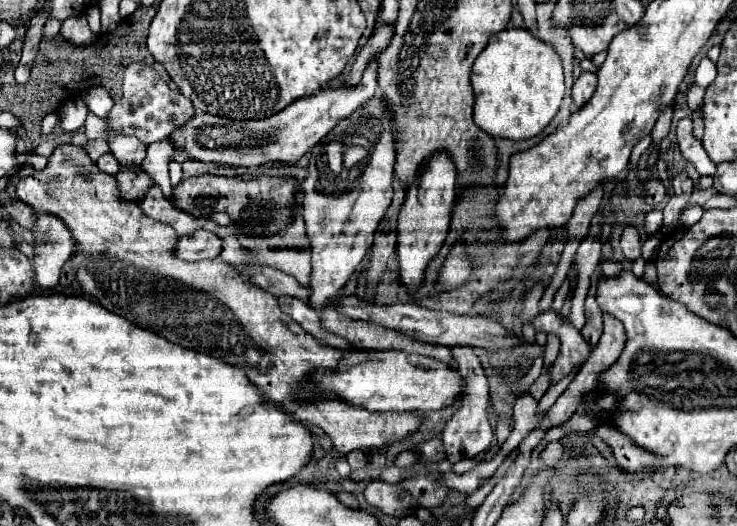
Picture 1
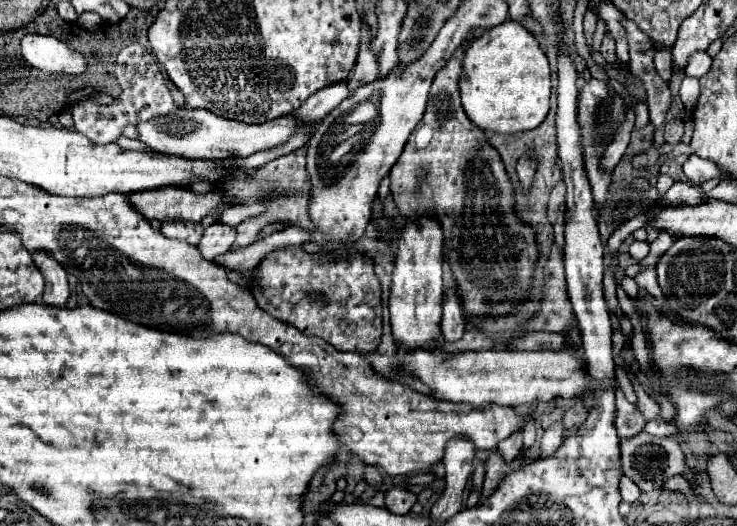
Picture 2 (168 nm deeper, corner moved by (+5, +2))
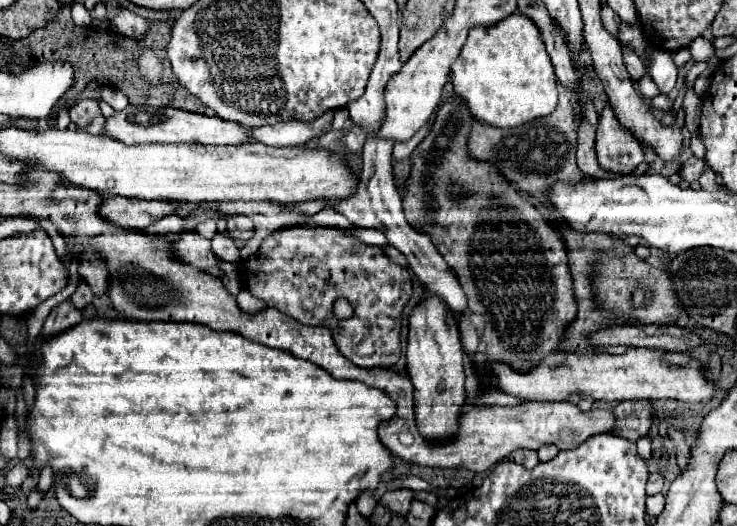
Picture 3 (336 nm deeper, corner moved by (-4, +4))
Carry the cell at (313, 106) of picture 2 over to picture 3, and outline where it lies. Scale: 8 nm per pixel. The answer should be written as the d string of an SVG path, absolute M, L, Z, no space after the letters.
M325 111L321 117L313 121L301 119L287 119L283 123L275 123L269 127L253 127L251 137L253 141L271 145L271 147L287 147L287 145L303 145L313 137L319 137L323 129L329 127L333 119L333 111Z

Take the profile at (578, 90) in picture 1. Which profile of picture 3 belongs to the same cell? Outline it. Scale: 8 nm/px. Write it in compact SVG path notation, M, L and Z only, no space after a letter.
M611 103L599 113L595 153L599 165L609 173L631 173L643 161L643 149L629 129L621 127Z

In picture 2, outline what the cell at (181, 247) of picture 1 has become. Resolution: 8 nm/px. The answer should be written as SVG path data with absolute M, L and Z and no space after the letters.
M216 223L216 225L210 225L202 239L200 239L200 255L208 261L212 261L216 255L222 255L226 251L232 249L234 245L234 239L236 239L236 229L230 227L230 225L224 225L224 223Z

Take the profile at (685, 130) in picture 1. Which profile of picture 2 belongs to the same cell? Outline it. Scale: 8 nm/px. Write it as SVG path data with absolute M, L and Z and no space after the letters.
M680 119L668 121L668 123L664 125L664 141L666 141L666 143L670 143L670 145L680 143L682 133L684 133L684 123L682 123Z

